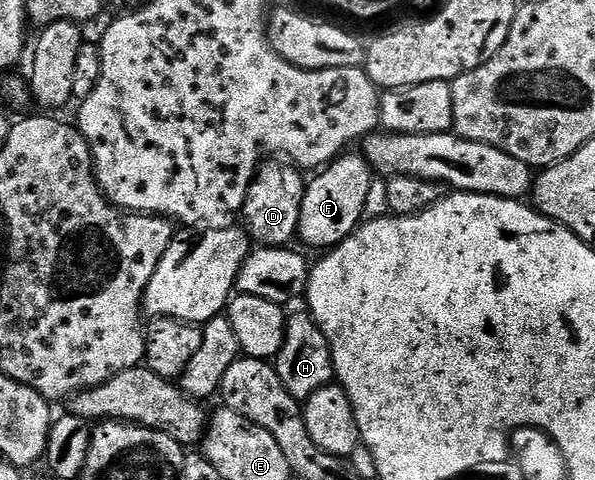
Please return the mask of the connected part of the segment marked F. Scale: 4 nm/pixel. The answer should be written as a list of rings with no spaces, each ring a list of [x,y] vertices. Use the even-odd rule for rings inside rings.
[[[358,152],[350,153],[334,158],[322,172],[312,176],[315,178],[307,181],[307,190],[301,199],[301,219],[297,237],[311,249],[326,251],[335,248],[354,233],[364,220],[366,199],[373,182],[373,170],[366,158],[360,157]]]

